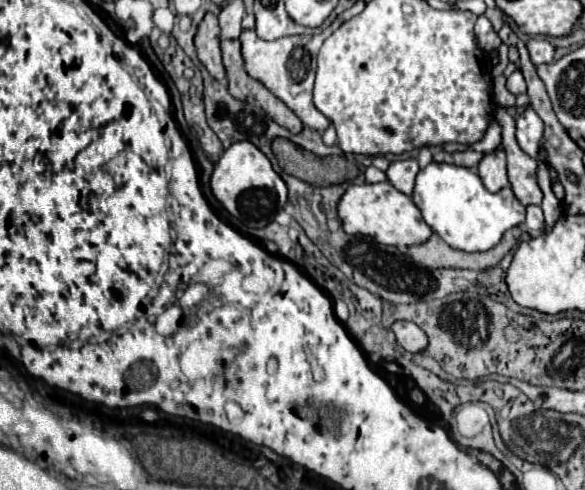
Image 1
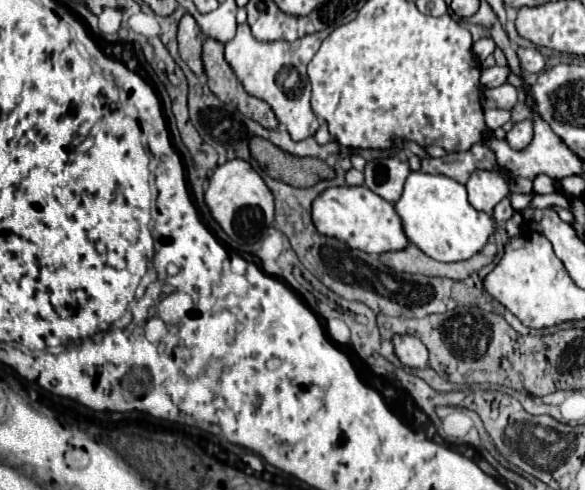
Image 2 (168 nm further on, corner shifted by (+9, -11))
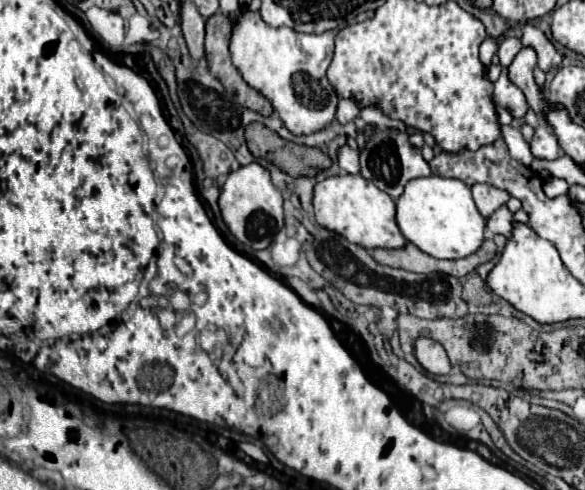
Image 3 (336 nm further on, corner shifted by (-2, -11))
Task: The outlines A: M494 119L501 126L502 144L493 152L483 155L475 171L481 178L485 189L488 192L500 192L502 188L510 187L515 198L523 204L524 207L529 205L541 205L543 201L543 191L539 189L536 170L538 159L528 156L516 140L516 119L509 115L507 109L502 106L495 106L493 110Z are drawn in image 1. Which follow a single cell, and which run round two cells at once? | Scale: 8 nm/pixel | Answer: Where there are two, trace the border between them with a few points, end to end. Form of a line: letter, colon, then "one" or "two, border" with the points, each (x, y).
A: two, border (501, 146), (507, 161), (508, 186)

